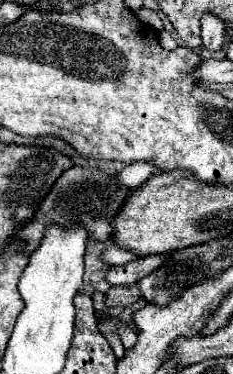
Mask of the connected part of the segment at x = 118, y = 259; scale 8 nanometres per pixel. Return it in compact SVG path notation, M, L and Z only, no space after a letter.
M110 242L110 246L104 250L102 258L104 258L104 262L116 266L116 264L124 264L124 262L136 260L136 258L140 258L140 256L138 256L136 252L132 252L132 250L128 250L128 248L122 248L122 246Z

